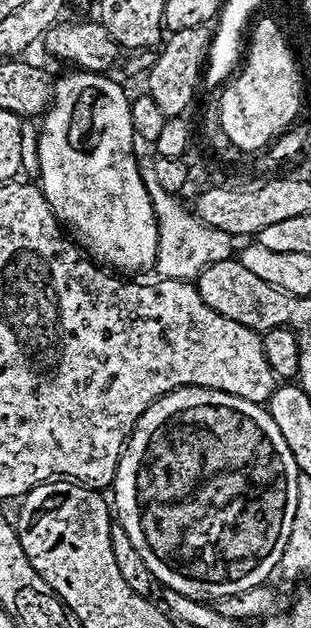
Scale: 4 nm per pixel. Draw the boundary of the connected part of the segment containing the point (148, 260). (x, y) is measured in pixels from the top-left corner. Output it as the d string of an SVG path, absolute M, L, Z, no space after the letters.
M81 69L69 71L72 71L69 75L55 80L51 104L42 116L44 124L36 143L36 159L40 162L39 186L56 218L65 228L73 227L84 238L83 246L97 264L116 273L151 272L156 266L156 251L160 248L160 229L157 216L152 216L152 199L132 152L134 132L130 95L114 80L107 79L110 78L107 74Z

